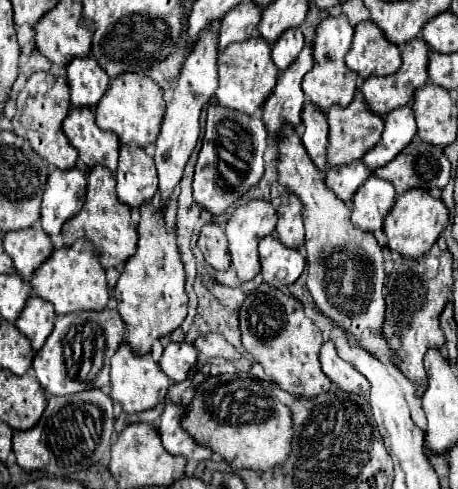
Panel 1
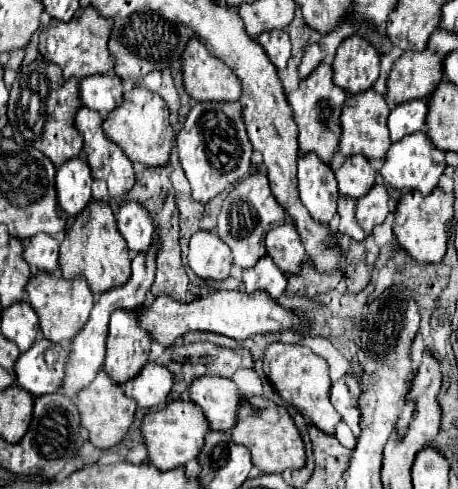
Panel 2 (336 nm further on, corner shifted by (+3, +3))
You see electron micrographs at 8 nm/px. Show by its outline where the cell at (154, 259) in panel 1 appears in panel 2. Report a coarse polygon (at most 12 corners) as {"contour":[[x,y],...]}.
{"contour":[[140,310],[110,318],[102,368],[120,384],[140,374],[152,338]]}

